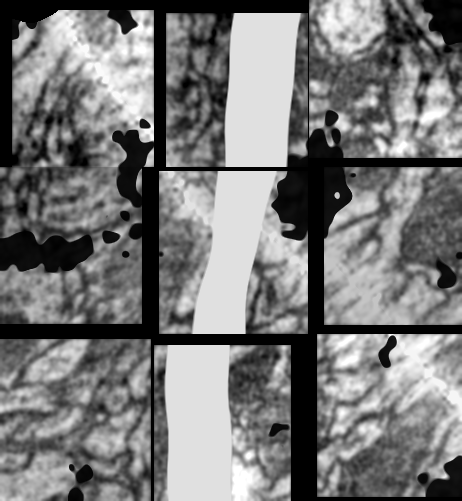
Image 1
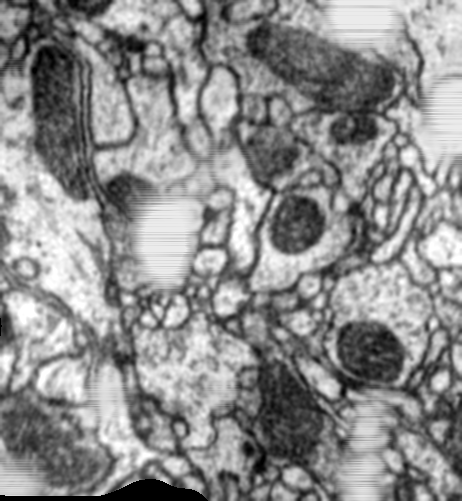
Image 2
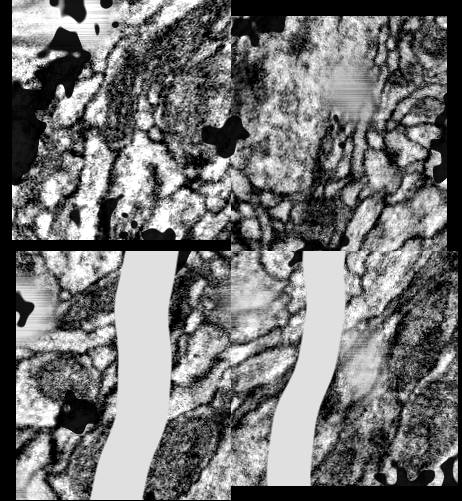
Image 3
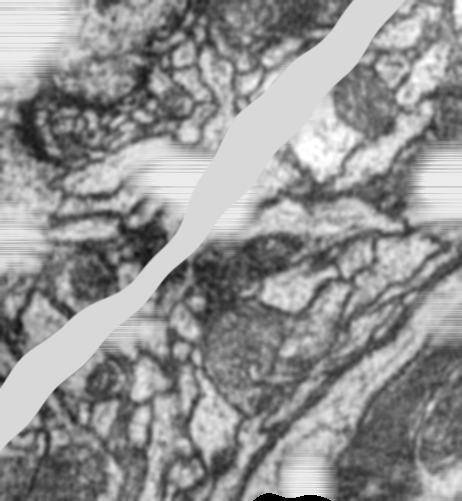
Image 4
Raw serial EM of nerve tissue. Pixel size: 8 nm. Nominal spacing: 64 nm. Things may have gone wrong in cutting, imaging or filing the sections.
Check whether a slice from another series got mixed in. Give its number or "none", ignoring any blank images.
2

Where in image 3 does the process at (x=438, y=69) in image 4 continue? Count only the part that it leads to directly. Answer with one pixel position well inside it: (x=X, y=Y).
(x=209, y=340)

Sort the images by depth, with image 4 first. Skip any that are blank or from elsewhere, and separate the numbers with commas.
4, 3, 1

